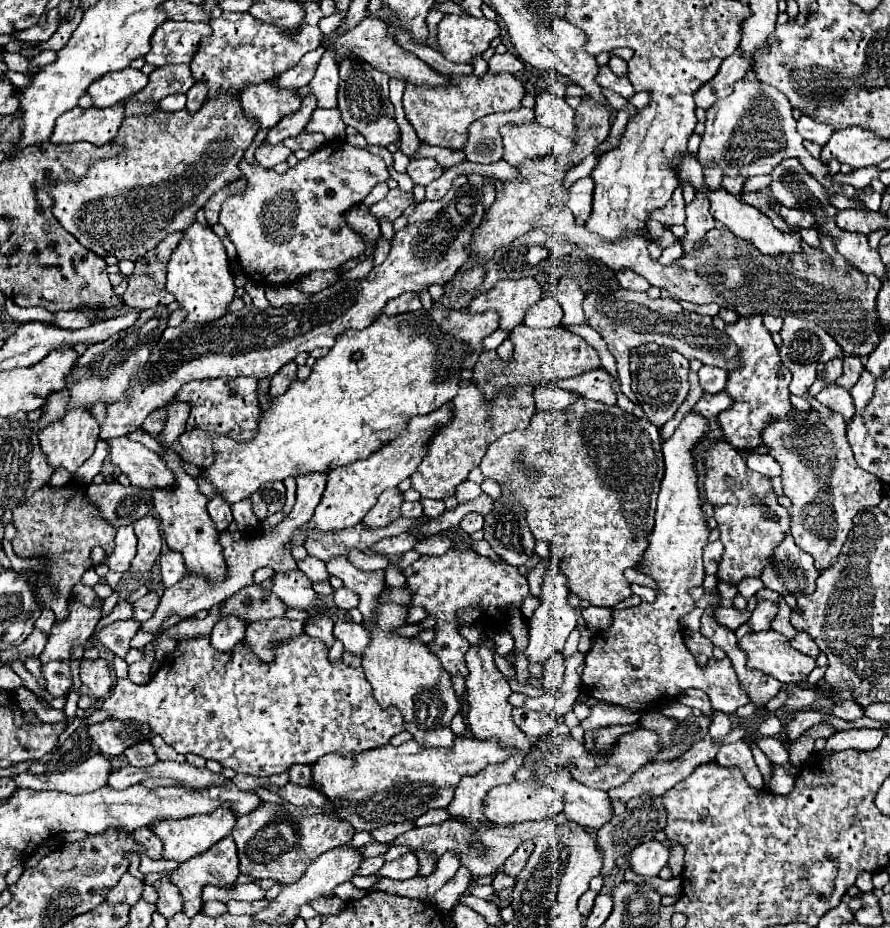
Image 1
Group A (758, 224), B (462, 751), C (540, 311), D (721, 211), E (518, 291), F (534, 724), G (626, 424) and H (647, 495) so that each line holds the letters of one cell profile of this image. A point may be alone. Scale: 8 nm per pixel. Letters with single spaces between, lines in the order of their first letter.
A D
B
C
E
F
G H

